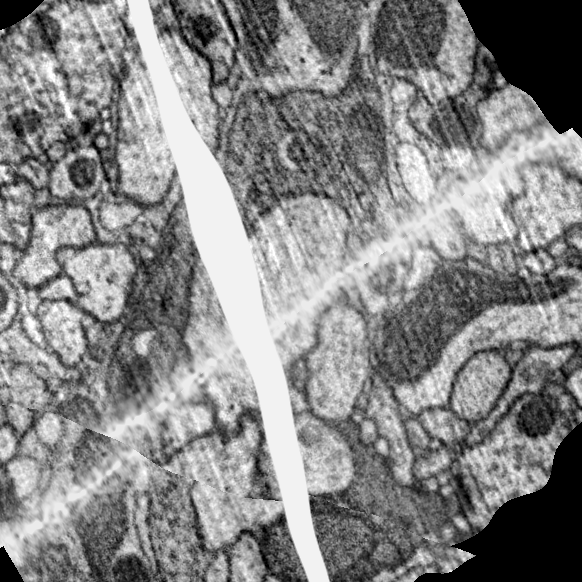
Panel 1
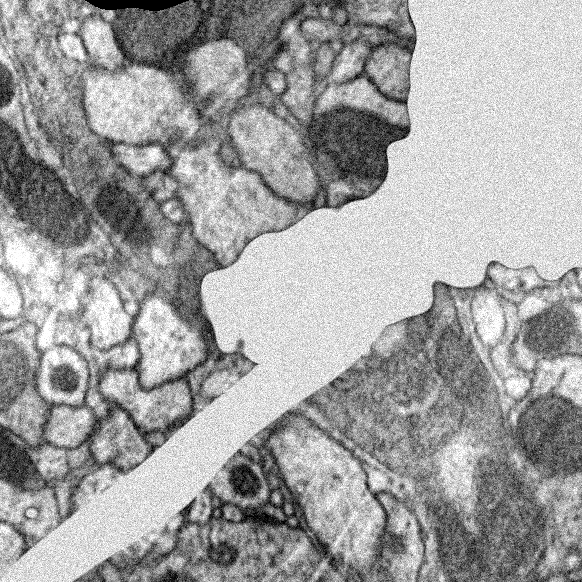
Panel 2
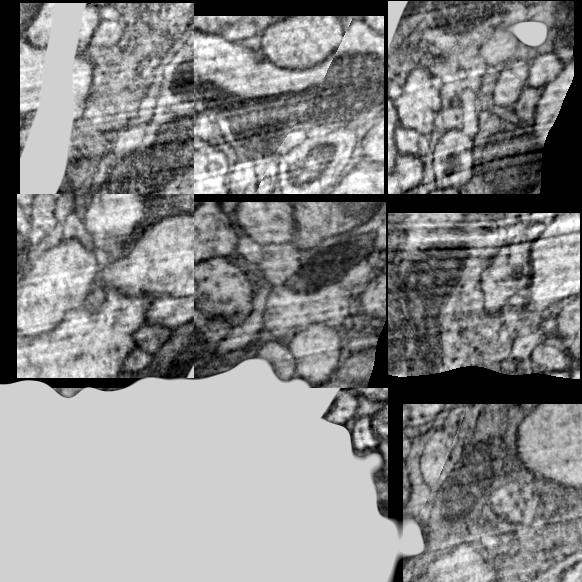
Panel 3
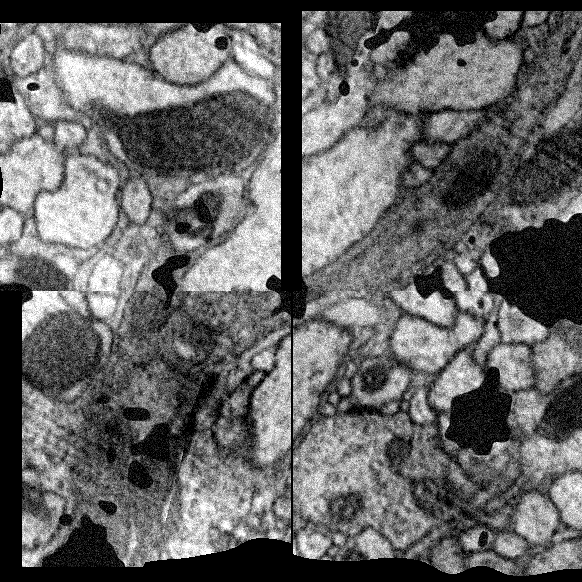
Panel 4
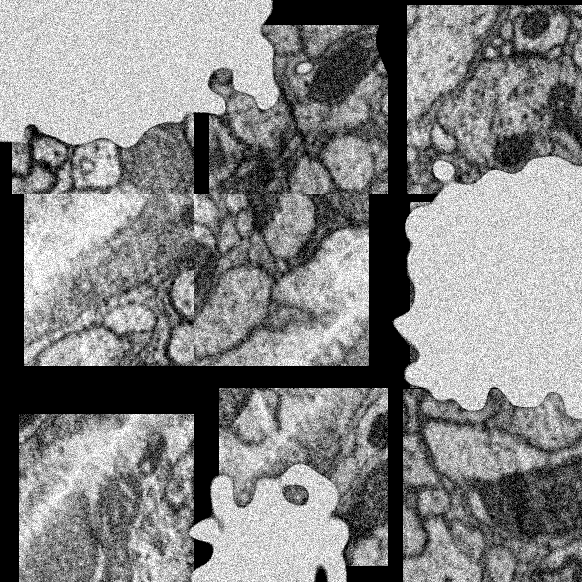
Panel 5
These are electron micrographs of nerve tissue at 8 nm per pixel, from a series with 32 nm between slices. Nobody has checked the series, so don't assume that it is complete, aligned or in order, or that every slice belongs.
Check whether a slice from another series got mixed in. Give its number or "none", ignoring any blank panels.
none

